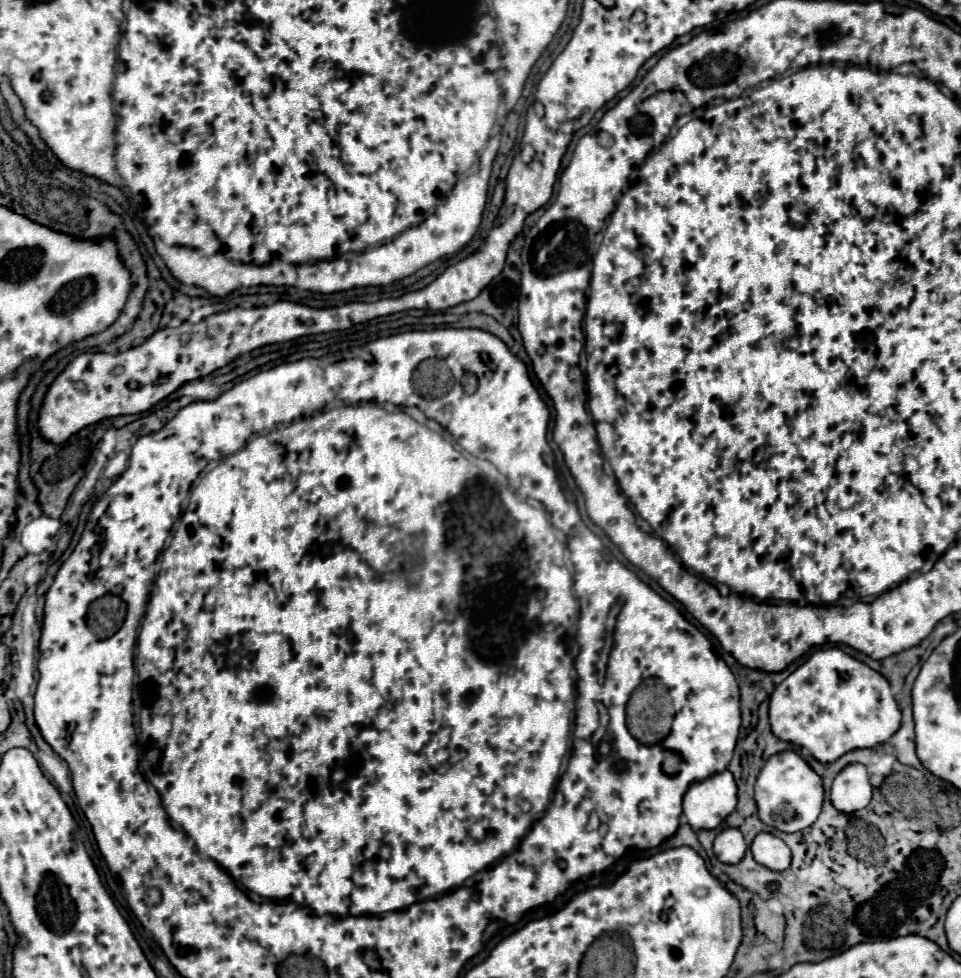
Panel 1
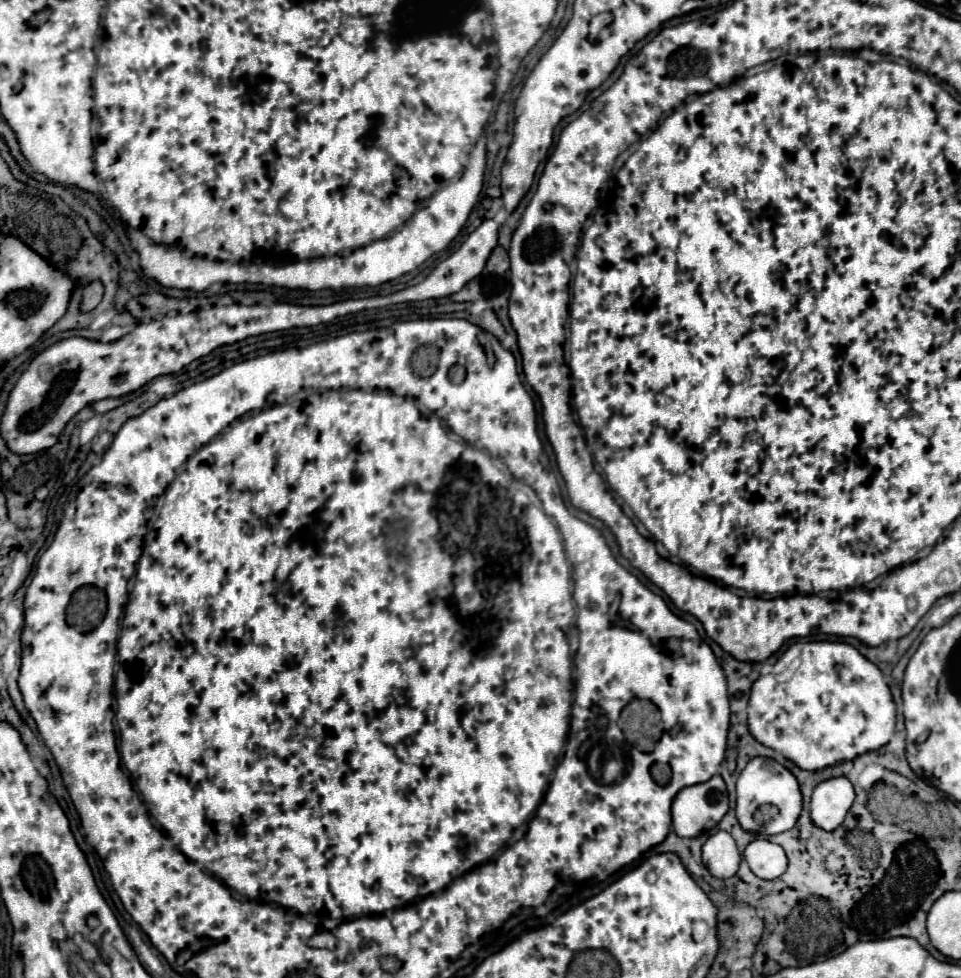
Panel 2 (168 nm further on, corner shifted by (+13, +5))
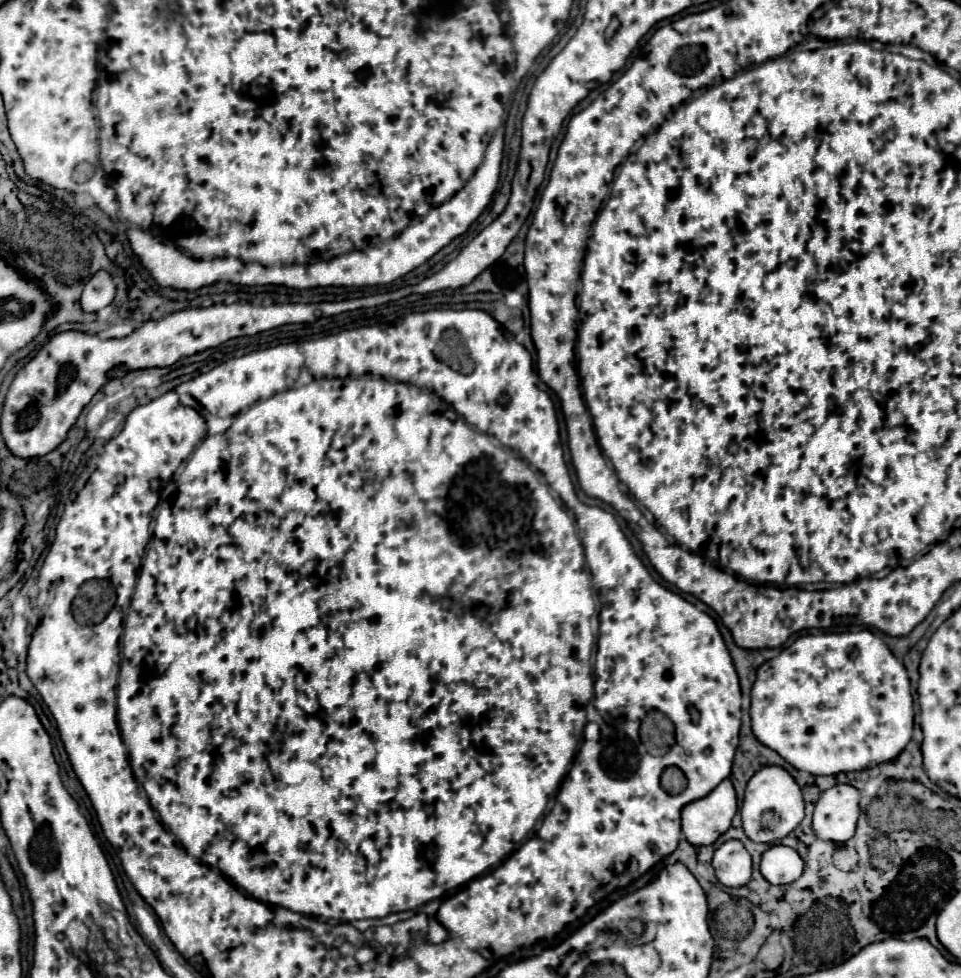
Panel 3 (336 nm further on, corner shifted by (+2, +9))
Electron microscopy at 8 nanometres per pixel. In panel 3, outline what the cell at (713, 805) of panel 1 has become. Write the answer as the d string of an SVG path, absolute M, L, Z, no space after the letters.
M724 779L706 797L696 799L682 809L682 835L692 845L712 845L728 831L736 809L736 791L732 781Z

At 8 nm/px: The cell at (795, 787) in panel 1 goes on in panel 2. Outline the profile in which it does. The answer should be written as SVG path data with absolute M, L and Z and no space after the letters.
M755 757L747 763L737 779L737 821L745 831L755 833L757 837L767 837L775 833L789 831L801 813L801 791L797 779L781 763Z

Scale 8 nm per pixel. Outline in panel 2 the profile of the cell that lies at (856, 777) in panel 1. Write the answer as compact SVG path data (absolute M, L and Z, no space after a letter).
M833 777L819 783L811 795L811 823L823 831L835 831L855 799L847 777Z

